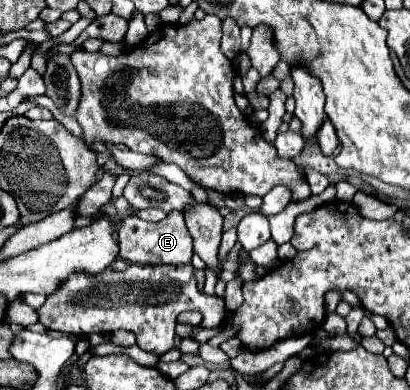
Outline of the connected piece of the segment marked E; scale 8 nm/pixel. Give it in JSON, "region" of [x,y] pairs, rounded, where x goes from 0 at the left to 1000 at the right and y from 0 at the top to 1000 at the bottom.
{"region":[[[415,544],[400,564],[366,574],[341,564],[337,554],[307,559],[288,590],[293,600],[293,662],[317,677],[459,677],[473,656],[468,636],[468,605],[454,590],[449,549],[444,544]]]}

